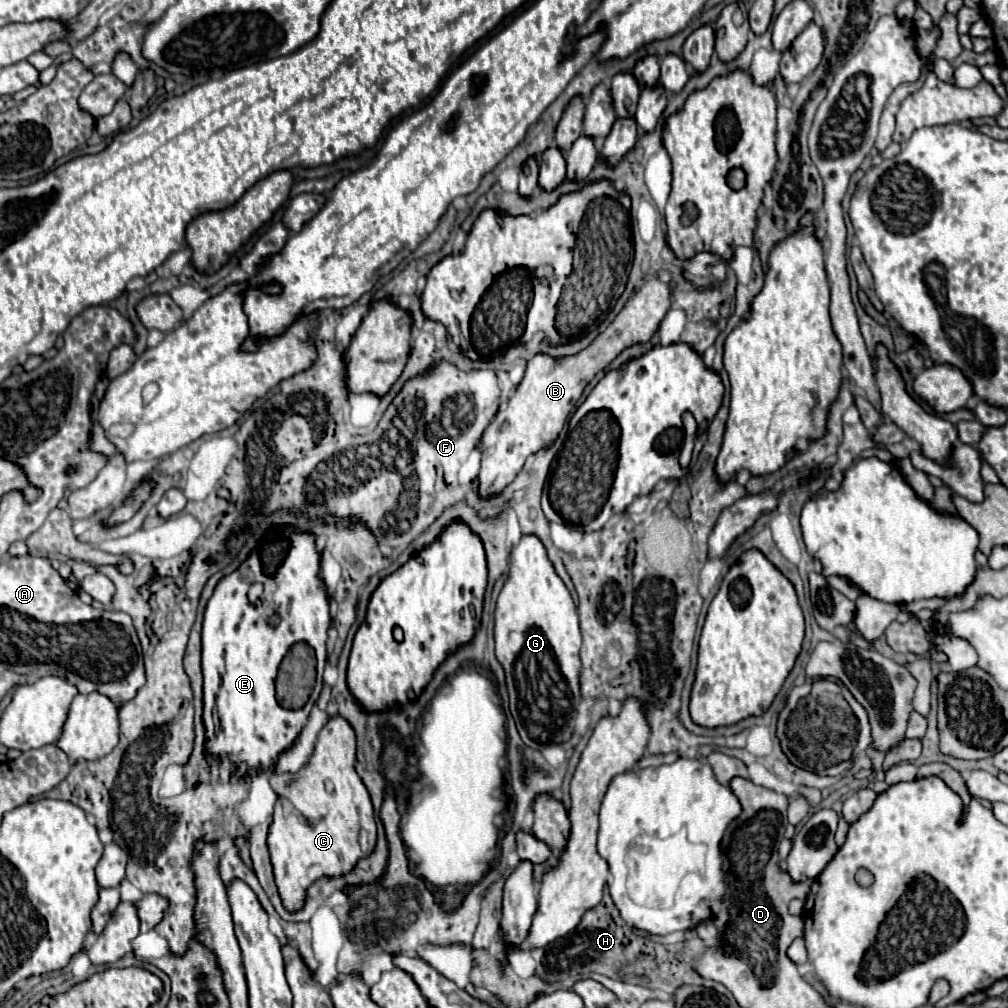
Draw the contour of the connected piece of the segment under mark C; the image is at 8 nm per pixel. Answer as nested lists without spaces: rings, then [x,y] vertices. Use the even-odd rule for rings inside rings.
[[[330,717],[328,723],[320,729],[318,739],[314,743],[314,751],[300,771],[280,773],[274,769],[270,773],[270,785],[278,793],[278,801],[274,807],[274,819],[270,823],[266,843],[268,843],[280,897],[286,909],[290,911],[296,911],[304,905],[306,889],[316,879],[320,879],[322,875],[338,877],[348,873],[358,863],[358,859],[368,855],[376,845],[376,823],[374,823],[372,801],[362,779],[354,771],[354,761],[356,761],[356,735],[352,725],[344,717]],[[358,829],[364,829],[368,835],[366,847],[360,845]]]

